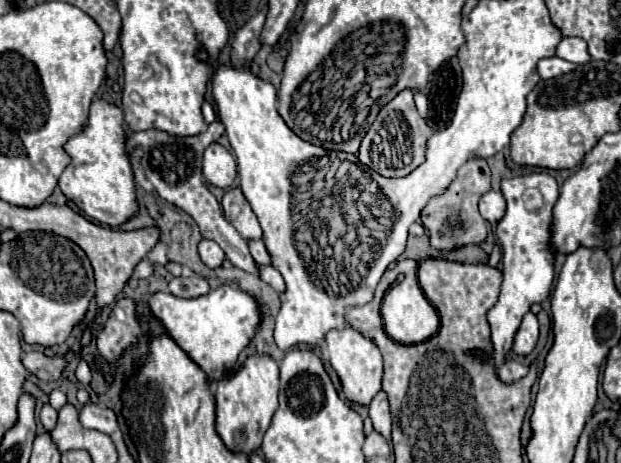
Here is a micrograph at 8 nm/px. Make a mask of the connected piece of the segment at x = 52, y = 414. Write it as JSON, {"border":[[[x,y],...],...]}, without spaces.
{"border":[[[45,403],[43,409],[41,409],[41,413],[39,413],[39,419],[41,419],[43,427],[45,427],[47,431],[51,431],[51,429],[55,427],[55,423],[57,423],[57,411],[55,411],[49,403]]]}

